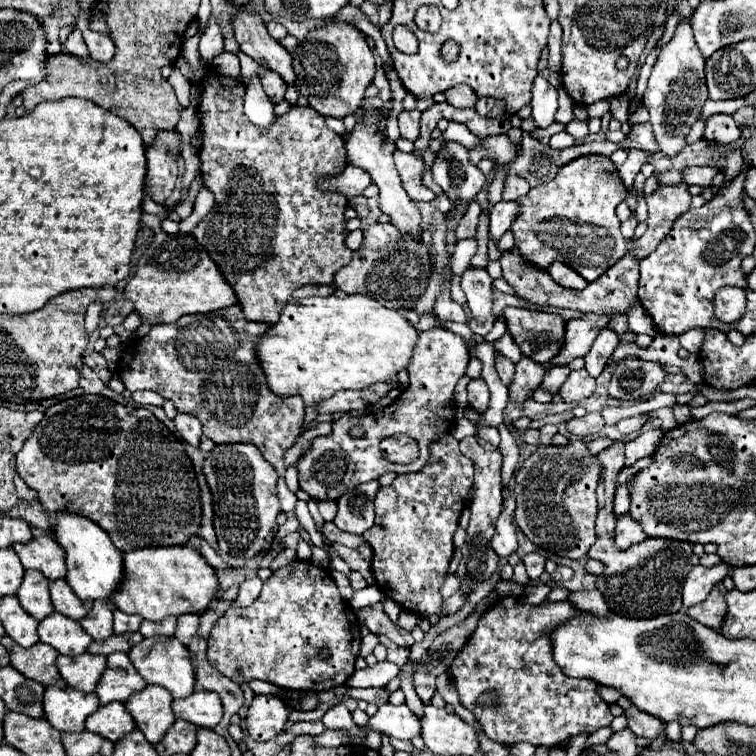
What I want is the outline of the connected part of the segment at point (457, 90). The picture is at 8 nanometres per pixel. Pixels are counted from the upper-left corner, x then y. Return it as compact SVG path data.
M457 84L457 86L451 86L447 90L447 102L455 108L473 108L477 98L475 98L475 92L469 86Z

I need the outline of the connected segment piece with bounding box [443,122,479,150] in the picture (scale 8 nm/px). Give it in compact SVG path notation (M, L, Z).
M449 122L449 128L447 128L447 132L443 134L443 138L463 144L467 150L473 150L475 144L479 144L479 138L473 136L473 134L467 130L467 126L457 124L457 122Z

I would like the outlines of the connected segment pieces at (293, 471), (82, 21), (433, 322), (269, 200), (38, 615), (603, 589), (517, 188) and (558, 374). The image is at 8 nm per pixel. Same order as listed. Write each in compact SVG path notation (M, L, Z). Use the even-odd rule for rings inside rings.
M297 463L292 464L286 469L285 482L288 488L293 492L299 489Z
M85 16L79 18L75 26L81 30L83 40L85 40L85 44L87 44L87 48L89 48L89 54L91 54L93 60L97 60L97 62L109 62L109 60L113 58L113 54L115 54L115 44L113 44L113 40L111 40L109 36L99 34L99 32L93 32L93 30L87 26L87 18L85 18Z
M429 312L429 314L423 314L421 318L419 318L419 322L415 324L415 330L417 332L423 332L423 330L429 330L429 328L433 328L433 326L443 326L445 322L441 322L433 312Z
M213 72L203 82L199 120L203 128L203 144L199 150L203 184L215 194L215 208L193 230L195 240L205 246L209 256L221 268L223 276L235 288L239 306L249 320L275 324L293 290L305 284L331 284L335 272L345 266L353 252L345 246L345 208L347 198L337 192L321 192L317 180L321 176L339 174L347 166L345 142L327 128L325 118L315 114L311 106L297 104L279 116L273 126L259 128L247 122L243 114L243 82Z
M25 570L25 578L17 592L17 598L21 608L35 620L43 620L53 612L49 600L49 580L43 578L43 574L39 574L37 570Z
M615 442L611 448L599 454L603 462L603 482L597 488L599 498L599 514L597 514L597 540L589 550L589 558L597 558L605 564L601 578L597 578L597 590L603 594L607 606L621 616L631 618L655 618L661 614L673 614L681 610L681 586L685 576L693 568L691 564L691 546L679 540L667 538L647 538L647 546L631 546L627 550L619 550L613 544L616 527L614 515L615 484L617 474L625 464L625 446L623 442Z
M509 174L505 178L505 190L503 190L503 200L519 200L529 192L529 184L515 174Z
M567 366L549 368L546 371L545 376L543 377L543 382L541 382L539 387L549 390L551 393L556 393L565 382L569 373L570 369Z

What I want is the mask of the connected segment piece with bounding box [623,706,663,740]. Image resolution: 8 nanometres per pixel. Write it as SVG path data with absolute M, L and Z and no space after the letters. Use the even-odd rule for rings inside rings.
M635 706L623 710L623 714L627 716L629 730L633 734L637 734L637 736L643 736L647 740L653 740L663 730L663 722L659 722L659 718L655 718L651 714L643 714L641 710L635 710Z

